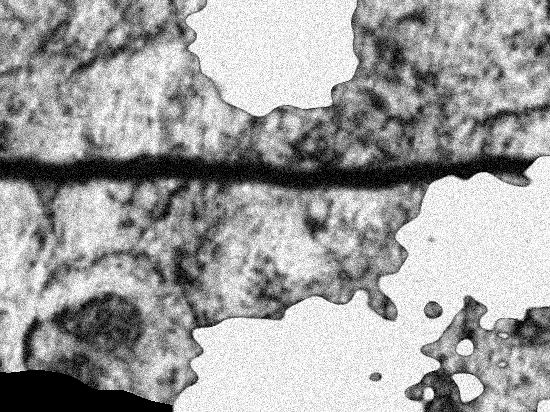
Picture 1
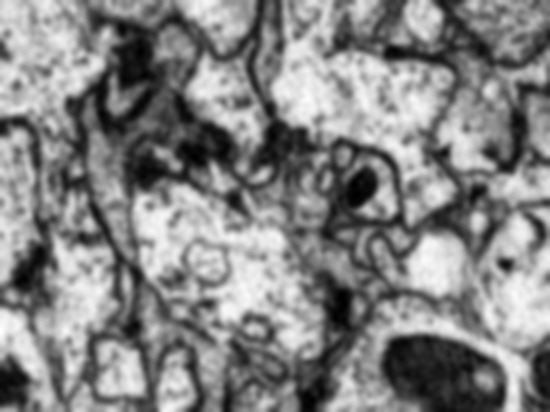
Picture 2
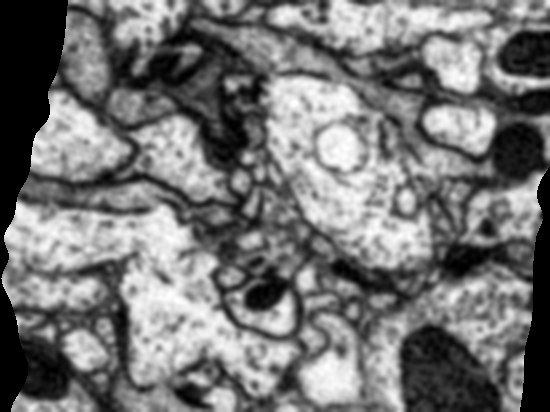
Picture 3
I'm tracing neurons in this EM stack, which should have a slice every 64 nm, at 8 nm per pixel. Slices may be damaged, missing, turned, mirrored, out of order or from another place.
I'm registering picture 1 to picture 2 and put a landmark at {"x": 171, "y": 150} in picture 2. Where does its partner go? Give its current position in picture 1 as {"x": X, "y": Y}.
{"x": 351, "y": 154}

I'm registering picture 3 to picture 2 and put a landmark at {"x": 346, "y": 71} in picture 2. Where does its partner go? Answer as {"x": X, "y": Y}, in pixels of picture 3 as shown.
{"x": 143, "y": 278}

